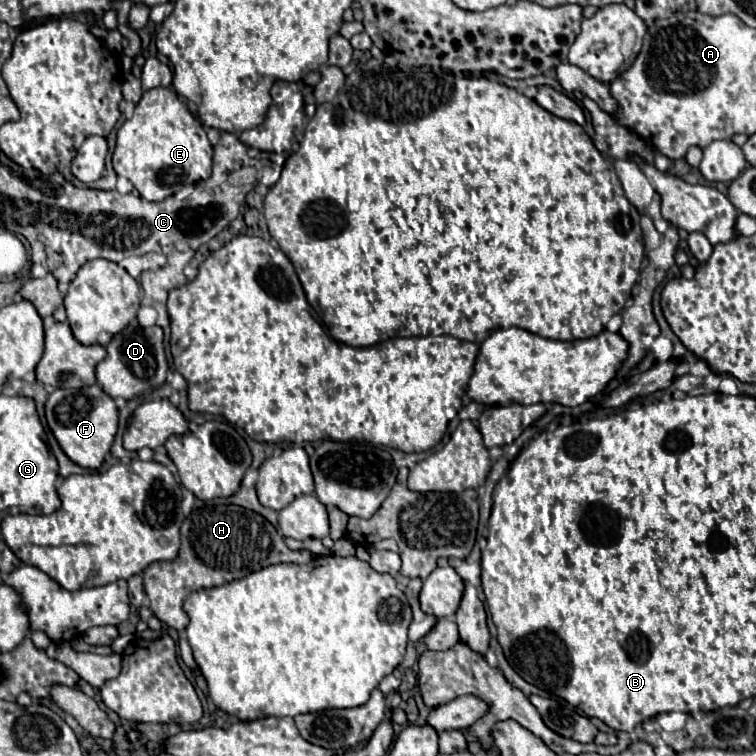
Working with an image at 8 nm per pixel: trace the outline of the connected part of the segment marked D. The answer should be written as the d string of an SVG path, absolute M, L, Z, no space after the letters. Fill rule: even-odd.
M130 324L122 332L118 332L110 344L106 346L106 358L96 366L96 382L104 392L112 398L136 398L144 392L150 392L166 382L168 360L164 360L164 344L162 344L162 328L140 328L138 324Z

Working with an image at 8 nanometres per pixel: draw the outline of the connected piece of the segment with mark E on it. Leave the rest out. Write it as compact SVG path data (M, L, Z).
M152 88L142 94L142 100L134 108L134 116L120 126L112 154L112 166L118 176L124 176L134 184L144 200L158 202L178 192L184 184L208 180L208 176L212 174L212 146L200 120L188 110L186 102L182 102L174 90Z

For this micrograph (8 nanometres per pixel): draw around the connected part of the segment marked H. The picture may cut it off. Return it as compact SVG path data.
M202 504L192 510L192 516L182 524L180 554L172 562L152 562L144 572L144 592L150 598L150 610L160 622L182 632L188 624L188 616L182 610L184 598L200 588L214 588L236 578L244 578L256 570L272 564L292 562L306 564L312 560L308 550L290 550L276 528L260 514L242 506Z

